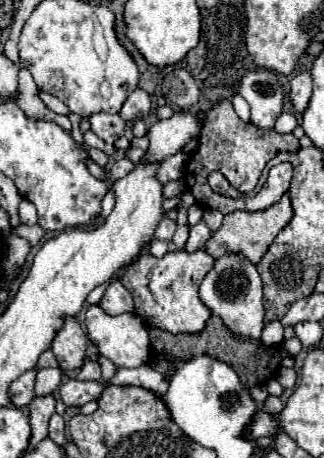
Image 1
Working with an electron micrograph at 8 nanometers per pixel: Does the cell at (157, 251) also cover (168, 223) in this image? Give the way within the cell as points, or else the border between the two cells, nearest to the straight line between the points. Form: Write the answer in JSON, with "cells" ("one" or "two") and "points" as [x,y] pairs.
{"cells":"two","points":[[154,237],[158,238],[159,240],[166,240],[167,242],[170,242]]}

